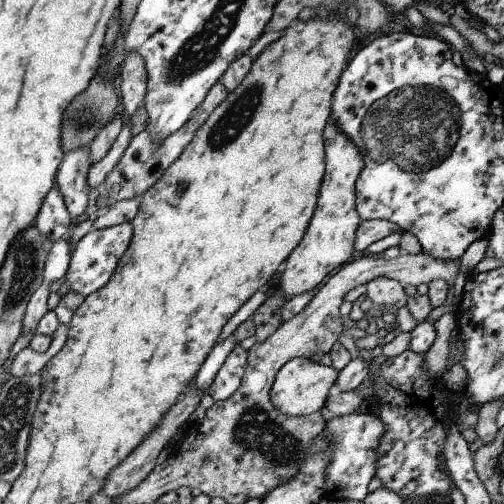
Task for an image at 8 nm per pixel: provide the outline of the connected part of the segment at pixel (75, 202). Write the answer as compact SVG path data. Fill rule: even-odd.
M88 146L63 155L58 167L55 186L64 199L71 218L85 212L91 191L88 182L88 170L92 166Z

